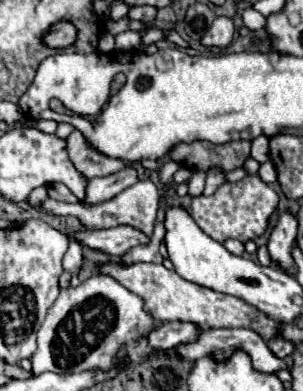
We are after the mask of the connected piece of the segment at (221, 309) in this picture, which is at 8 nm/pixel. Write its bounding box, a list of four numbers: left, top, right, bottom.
[98,261,278,339]

